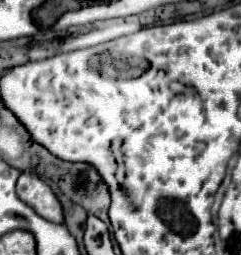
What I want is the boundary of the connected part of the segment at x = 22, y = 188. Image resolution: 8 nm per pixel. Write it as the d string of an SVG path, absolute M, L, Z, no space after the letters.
M21 173L17 179L17 195L23 203L29 203L43 219L63 223L61 203L57 201L55 193L43 179L31 173Z

